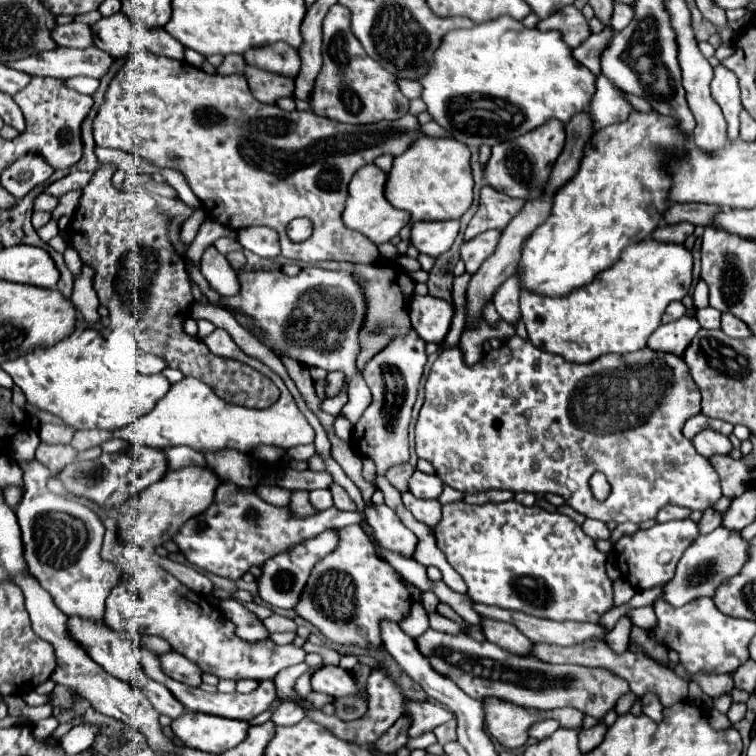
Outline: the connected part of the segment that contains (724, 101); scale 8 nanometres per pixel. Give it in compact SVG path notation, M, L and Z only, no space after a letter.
M722 64L714 68L714 78L710 82L712 88L712 98L720 104L724 118L728 122L728 138L738 136L738 114L742 112L742 102L740 102L740 88L738 88L738 78L730 68L724 68Z

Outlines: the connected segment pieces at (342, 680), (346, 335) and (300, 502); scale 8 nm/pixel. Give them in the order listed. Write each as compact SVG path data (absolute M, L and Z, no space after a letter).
M322 666L312 676L312 690L328 694L332 698L348 696L356 692L352 674L342 670L340 666Z
M304 266L298 276L286 276L280 270L262 270L262 272L242 272L238 274L240 280L240 294L232 298L222 298L222 302L228 308L236 308L248 316L254 318L254 322L264 330L262 344L268 348L278 348L282 354L298 360L304 366L318 366L326 372L342 370L346 376L350 376L350 390L348 390L348 404L344 408L344 414L352 424L358 422L362 412L370 404L370 390L360 374L356 374L356 354L358 354L358 330L364 320L366 312L366 300L362 294L362 286L354 280L350 272L338 270L322 270L316 266Z
M294 490L288 506L290 506L290 510L292 510L292 516L312 516L312 514L318 514L318 510L310 504L308 492Z

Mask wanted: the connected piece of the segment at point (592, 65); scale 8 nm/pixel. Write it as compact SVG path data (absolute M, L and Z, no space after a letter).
M604 28L602 32L590 36L586 42L582 42L578 48L574 48L574 58L578 62L582 62L592 74L600 74L600 56L602 52L608 48L610 40L614 36L614 30L612 28Z

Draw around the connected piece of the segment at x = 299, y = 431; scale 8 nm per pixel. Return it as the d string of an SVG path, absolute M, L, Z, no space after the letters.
M216 328L210 336L202 338L202 342L210 348L214 354L222 356L234 356L238 362L246 362L266 374L278 388L280 388L280 398L274 402L270 408L242 408L236 404L228 404L222 398L210 390L210 386L202 384L200 380L194 378L182 378L180 382L172 384L170 390L166 392L164 398L158 400L158 404L142 418L138 418L134 424L114 432L116 438L124 438L128 442L142 442L146 446L158 446L158 448L168 448L168 446L188 446L192 450L198 450L202 454L206 452L220 452L220 450L236 450L242 454L252 454L254 448L260 444L272 444L288 450L298 444L310 444L314 442L314 430L304 418L304 414L298 410L292 394L288 392L286 384L278 374L274 374L268 366L262 362L246 356L230 338L226 330Z

